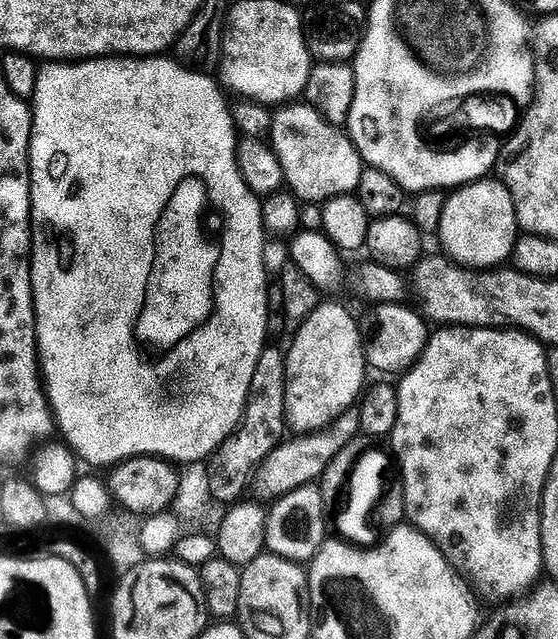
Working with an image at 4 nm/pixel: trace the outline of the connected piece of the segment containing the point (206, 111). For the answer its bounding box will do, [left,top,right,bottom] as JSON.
[29,59,271,466]

